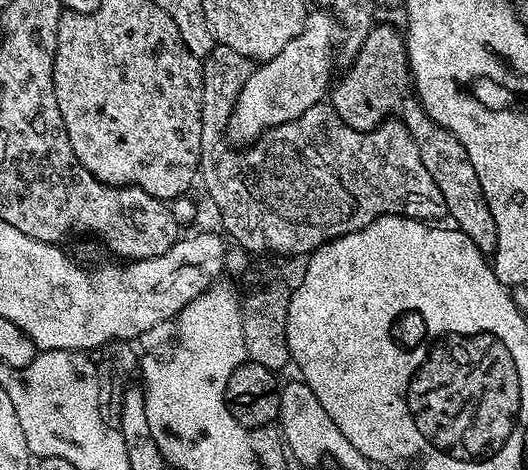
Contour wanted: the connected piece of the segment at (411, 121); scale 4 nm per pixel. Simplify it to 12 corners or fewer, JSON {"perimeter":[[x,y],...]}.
{"perimeter":[[372,25],[329,104],[405,124],[450,221],[485,256],[497,223],[469,152],[416,97],[407,40]]}

